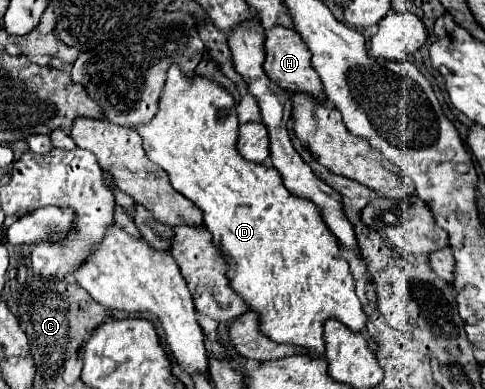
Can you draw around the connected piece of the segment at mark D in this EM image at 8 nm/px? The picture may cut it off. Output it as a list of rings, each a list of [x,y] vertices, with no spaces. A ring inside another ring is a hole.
[[[173,64],[169,70],[167,70],[167,82],[165,82],[165,88],[159,96],[159,110],[155,114],[155,118],[151,118],[151,122],[147,124],[141,124],[137,126],[135,130],[139,132],[139,136],[143,138],[143,148],[149,156],[149,160],[153,160],[155,164],[159,164],[167,174],[169,174],[169,180],[171,180],[171,186],[183,194],[185,198],[189,198],[195,206],[201,208],[203,212],[203,218],[205,218],[205,226],[207,230],[213,234],[213,242],[221,248],[223,256],[227,258],[227,278],[231,282],[231,286],[235,288],[235,292],[251,306],[251,310],[255,310],[259,314],[259,320],[261,320],[261,332],[265,336],[269,336],[273,342],[279,342],[279,344],[295,344],[295,346],[303,346],[309,350],[309,354],[313,352],[313,356],[323,356],[325,352],[325,340],[323,340],[323,322],[327,318],[341,318],[341,322],[351,328],[351,330],[363,330],[365,326],[365,312],[363,312],[363,306],[361,306],[361,300],[357,298],[355,294],[355,280],[349,272],[349,264],[339,256],[339,242],[335,238],[335,234],[327,228],[327,224],[323,222],[321,214],[319,214],[319,208],[307,200],[307,198],[299,198],[299,196],[293,196],[285,186],[283,186],[283,180],[281,180],[281,174],[275,170],[275,168],[269,168],[269,166],[263,166],[263,164],[255,164],[255,162],[247,162],[239,152],[237,152],[237,128],[239,128],[239,122],[237,122],[237,112],[235,112],[235,100],[229,92],[225,92],[225,88],[221,84],[217,84],[215,80],[211,78],[205,78],[205,76],[199,76],[199,74],[183,74],[179,64]]]

